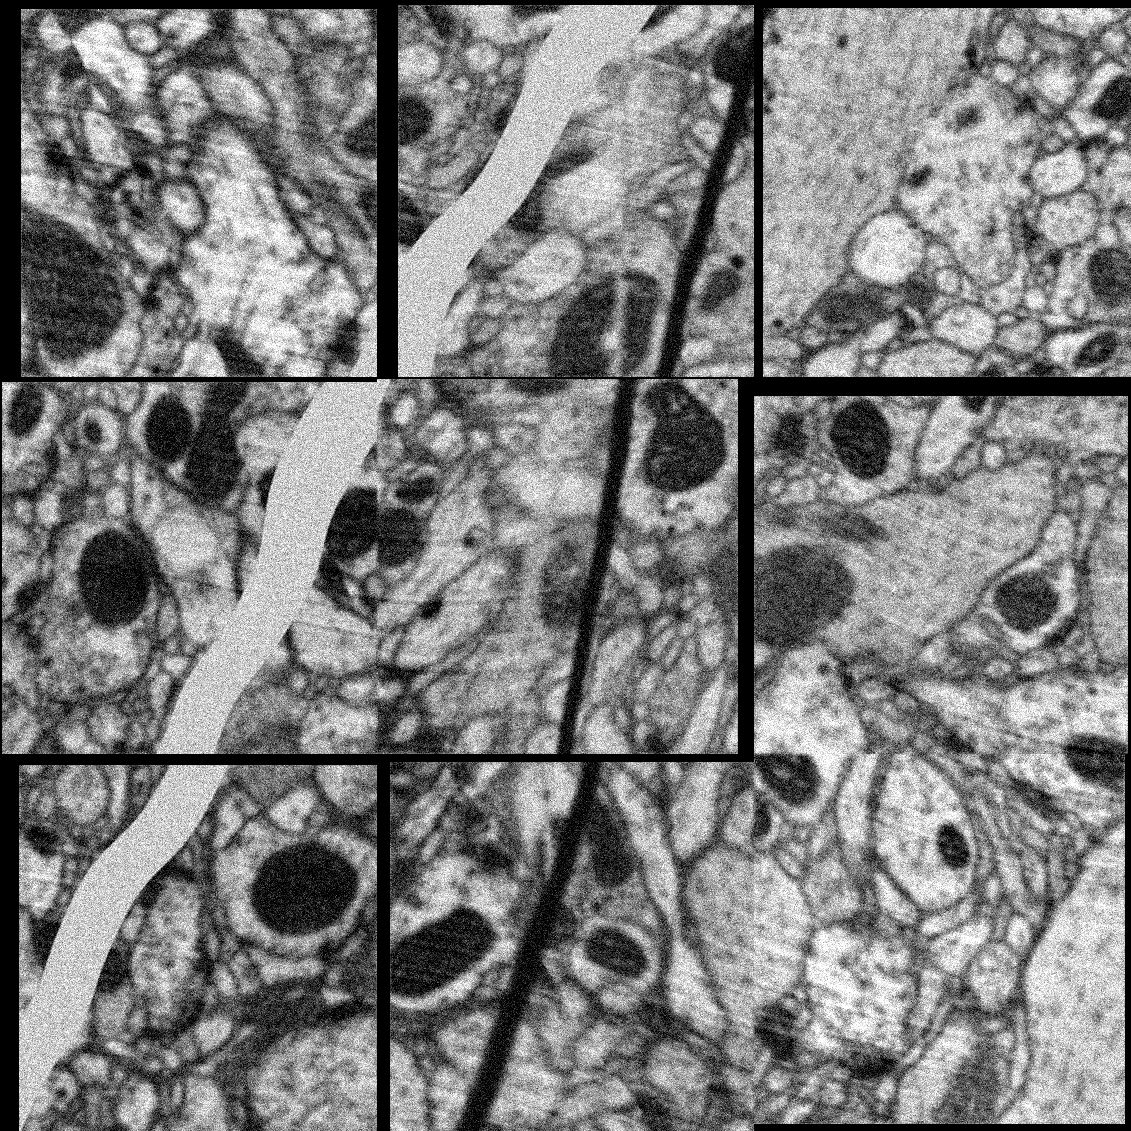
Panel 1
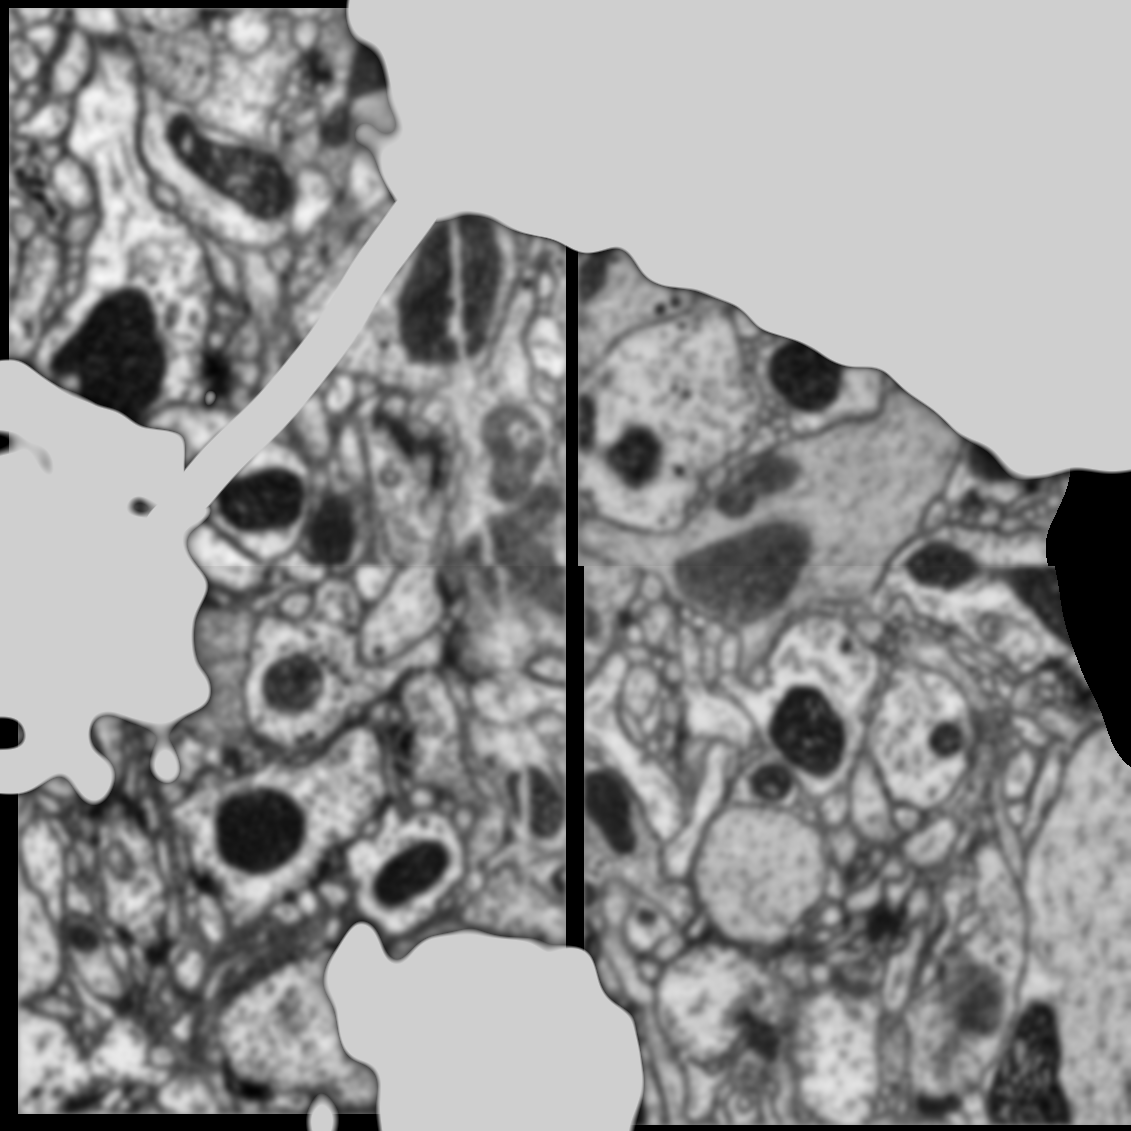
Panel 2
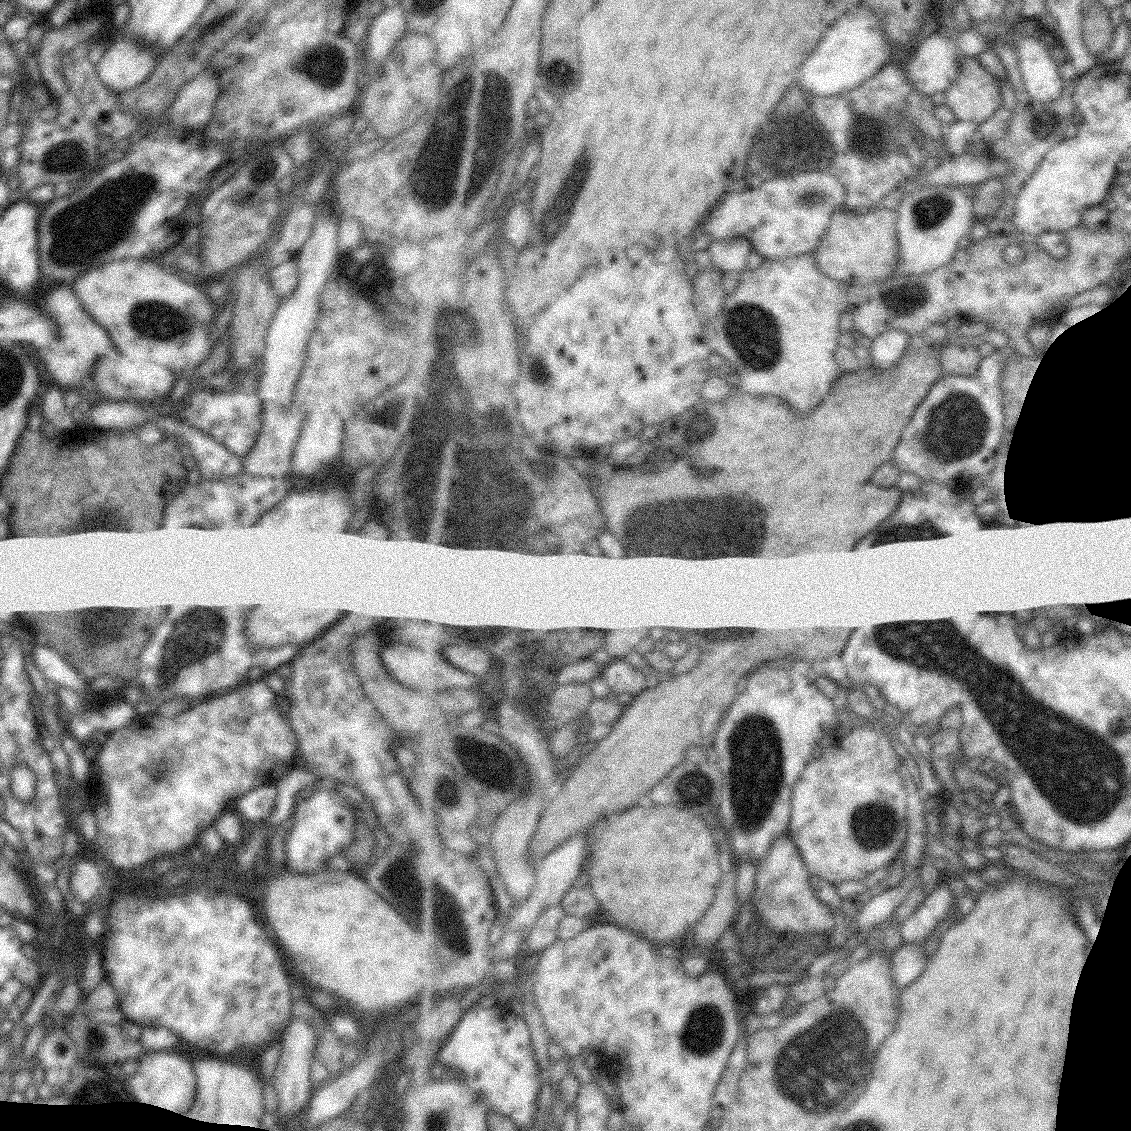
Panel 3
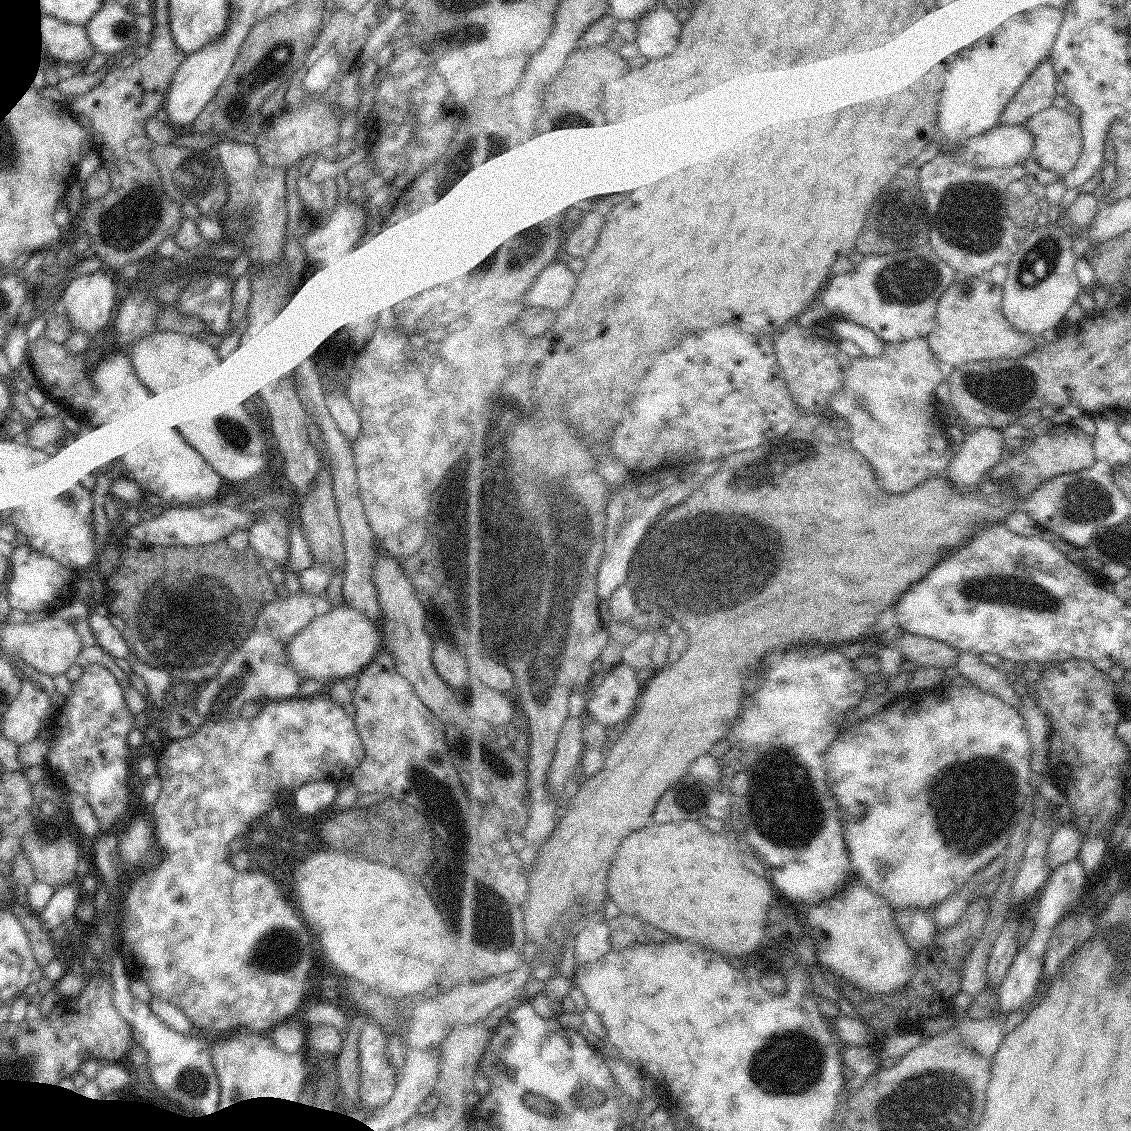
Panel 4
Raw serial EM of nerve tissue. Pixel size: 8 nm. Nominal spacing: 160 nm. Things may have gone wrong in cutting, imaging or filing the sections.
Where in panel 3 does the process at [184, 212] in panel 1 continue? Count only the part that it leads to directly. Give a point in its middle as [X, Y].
[126, 64]

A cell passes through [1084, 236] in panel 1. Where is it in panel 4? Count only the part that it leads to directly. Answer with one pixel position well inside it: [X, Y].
[1060, 140]

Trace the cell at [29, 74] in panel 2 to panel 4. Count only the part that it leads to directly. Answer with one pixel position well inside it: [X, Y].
[110, 29]

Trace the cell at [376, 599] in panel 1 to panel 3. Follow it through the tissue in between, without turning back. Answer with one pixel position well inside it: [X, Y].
[231, 418]

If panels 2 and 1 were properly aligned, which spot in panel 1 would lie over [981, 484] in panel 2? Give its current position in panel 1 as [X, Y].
[1009, 619]

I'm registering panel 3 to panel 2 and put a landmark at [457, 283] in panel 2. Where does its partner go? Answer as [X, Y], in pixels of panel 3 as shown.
[468, 152]

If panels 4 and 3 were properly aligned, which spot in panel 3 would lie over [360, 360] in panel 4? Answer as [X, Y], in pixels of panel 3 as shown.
[317, 252]

